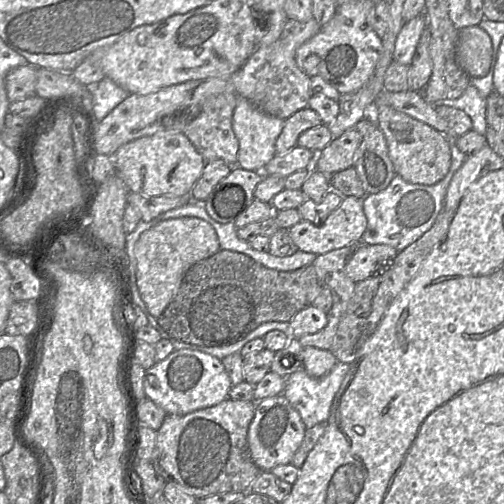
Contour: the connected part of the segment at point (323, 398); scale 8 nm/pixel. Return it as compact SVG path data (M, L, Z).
M338 361L333 369L321 378L309 376L303 367L285 378L286 385L282 394L299 412L306 428L311 428L316 424L328 421L334 397L340 389L349 368L350 364Z

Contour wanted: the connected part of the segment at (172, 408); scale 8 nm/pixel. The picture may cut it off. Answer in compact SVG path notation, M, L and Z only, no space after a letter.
M174 350L167 358L146 370L144 389L146 397L167 414L186 415L211 407L229 398L231 379L222 360L197 350Z

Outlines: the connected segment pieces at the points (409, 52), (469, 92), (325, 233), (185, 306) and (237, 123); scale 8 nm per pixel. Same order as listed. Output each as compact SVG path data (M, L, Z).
M425 11L413 19L404 22L395 41L393 61L409 66L420 37L426 28L427 18Z
M469 84L464 93L456 99L443 99L432 103L436 106L449 106L463 110L472 120L472 129L480 134L486 133L486 98L478 89Z
M343 197L340 205L331 212L321 225L301 220L287 231L298 250L321 255L348 245L362 244L362 236L366 227L367 218L363 210L362 199Z
M221 249L186 272L177 294L157 320L167 333L181 342L203 347L228 347L243 340L263 323L290 323L298 312L312 305L321 289L313 265L294 271L279 271L267 268L243 253Z
M238 96L232 117L232 128L239 143L237 166L262 171L276 155L275 144L284 122Z

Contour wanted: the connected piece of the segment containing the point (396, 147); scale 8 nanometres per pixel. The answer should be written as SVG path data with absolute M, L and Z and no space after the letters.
M374 106L374 121L383 132L396 175L411 184L433 185L442 180L451 165L450 139L428 124L389 106Z

